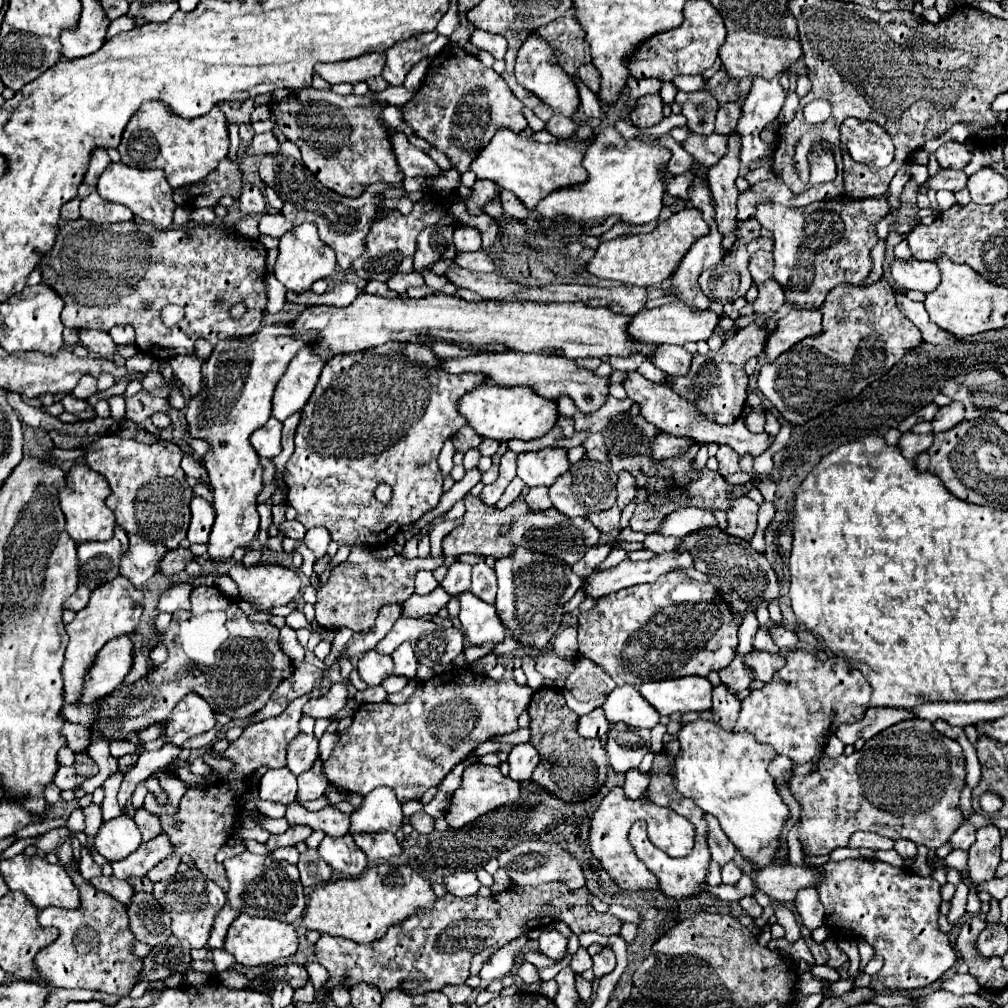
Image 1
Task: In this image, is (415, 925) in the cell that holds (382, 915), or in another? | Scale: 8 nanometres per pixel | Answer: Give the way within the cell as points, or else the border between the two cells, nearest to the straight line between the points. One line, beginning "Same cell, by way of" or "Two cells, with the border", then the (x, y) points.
Two cells, with the border (322, 933), (349, 938), (358, 944), (368, 945), (383, 938), (391, 927), (401, 924), (420, 910), (432, 909), (434, 904), (436, 904), (437, 898)

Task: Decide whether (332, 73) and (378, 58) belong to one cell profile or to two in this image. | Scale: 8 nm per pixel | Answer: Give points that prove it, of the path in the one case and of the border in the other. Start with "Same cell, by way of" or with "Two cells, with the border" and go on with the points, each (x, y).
Same cell, by way of (355, 68)

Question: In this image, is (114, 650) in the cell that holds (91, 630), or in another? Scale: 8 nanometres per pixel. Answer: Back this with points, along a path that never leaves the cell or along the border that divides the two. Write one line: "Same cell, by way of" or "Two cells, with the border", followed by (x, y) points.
Two cells, with the border (79, 703), (82, 699), (86, 676), (97, 660), (100, 650), (110, 640), (116, 639), (121, 635), (130, 634)

